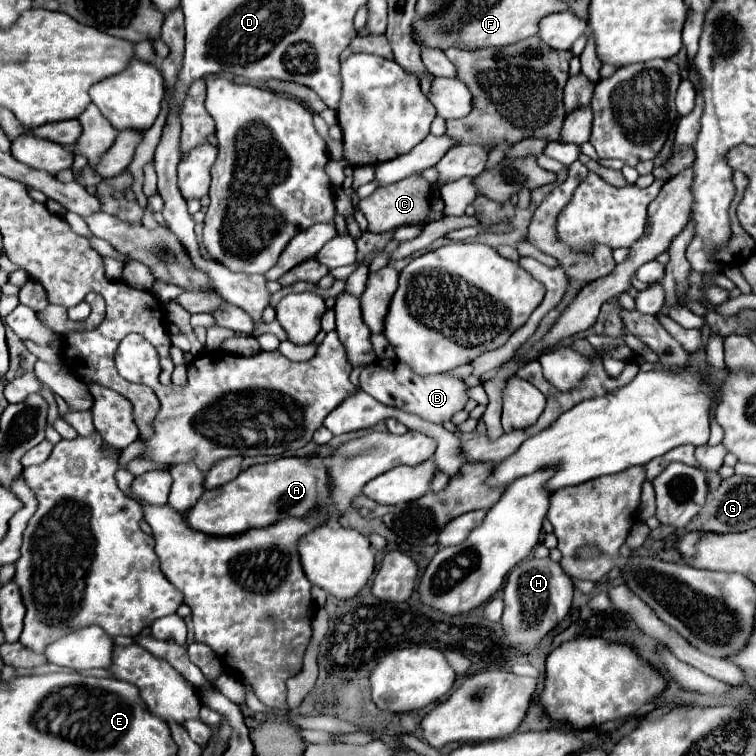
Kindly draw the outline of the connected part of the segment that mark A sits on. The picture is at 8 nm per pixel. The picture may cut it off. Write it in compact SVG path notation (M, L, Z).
M282 457L278 461L252 465L246 471L242 471L236 479L226 483L224 487L216 487L210 491L204 491L204 495L198 499L198 503L184 513L184 521L194 531L202 531L208 535L236 535L252 527L268 527L276 523L276 519L284 517L300 517L308 511L320 507L328 499L328 475L324 475L324 463L318 457Z

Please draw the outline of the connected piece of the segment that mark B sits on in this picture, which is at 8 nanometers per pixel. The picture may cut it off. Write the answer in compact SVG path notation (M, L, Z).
M378 359L376 363L368 365L360 373L360 389L372 395L376 401L388 407L396 407L406 413L414 413L424 421L430 423L446 423L452 419L454 413L462 411L468 397L468 385L450 373L440 373L440 375L428 375L422 377L412 371L410 365L396 361L396 359Z

